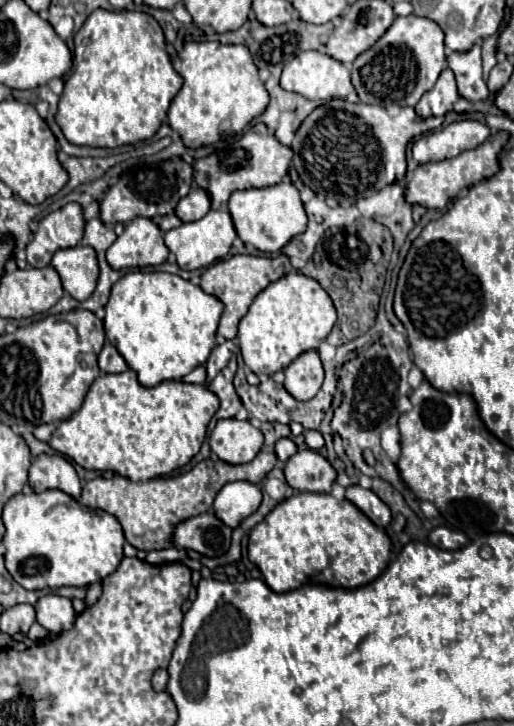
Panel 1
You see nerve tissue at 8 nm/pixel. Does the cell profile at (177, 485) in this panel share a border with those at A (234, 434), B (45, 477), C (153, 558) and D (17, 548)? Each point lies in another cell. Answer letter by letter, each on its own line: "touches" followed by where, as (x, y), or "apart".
A: touches (236, 464)
B: touches (81, 491)
C: touches (161, 549)
D: touches (108, 514)

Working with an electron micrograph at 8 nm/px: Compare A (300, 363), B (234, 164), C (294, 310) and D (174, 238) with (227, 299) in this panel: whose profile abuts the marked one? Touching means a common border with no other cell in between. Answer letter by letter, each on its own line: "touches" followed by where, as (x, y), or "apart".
A: apart
B: apart
C: touches (256, 295)
D: touches (214, 263)

